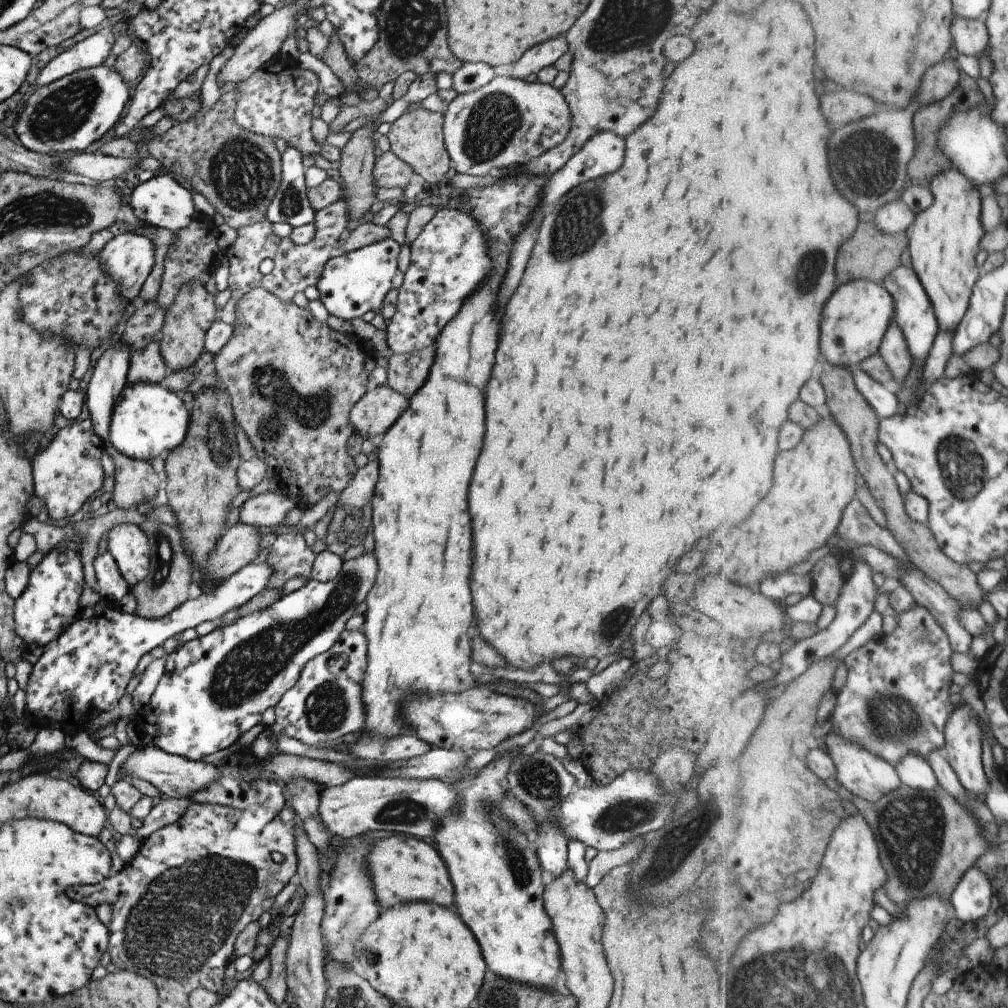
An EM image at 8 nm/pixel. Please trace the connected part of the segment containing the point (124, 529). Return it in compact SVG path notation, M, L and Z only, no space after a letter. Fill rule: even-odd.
M129 523L111 527L107 536L107 550L113 557L123 580L129 589L147 576L150 568L146 534Z

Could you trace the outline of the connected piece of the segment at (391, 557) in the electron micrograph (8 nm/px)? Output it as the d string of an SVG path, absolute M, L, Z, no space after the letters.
M511 167L500 169L501 172L514 170L512 173L505 173L489 186L475 187L467 189L459 198L455 209L470 213L470 217L477 221L482 237L486 242L486 253L490 258L490 275L461 303L456 310L455 316L445 326L441 327L437 338L433 341L435 356L427 375L427 380L423 386L408 398L407 408L401 412L399 418L382 434L381 442L376 448L378 462L378 481L375 485L373 496L371 497L371 522L373 530L371 534L374 540L373 554L376 556L378 571L374 578L374 585L366 596L365 606L367 609L363 614L364 622L361 631L365 635L366 665L362 682L362 701L367 712L367 720L362 726L361 735L358 739L364 739L367 734L371 736L397 736L403 730L403 724L399 720L399 702L403 696L417 692L417 694L435 693L458 693L471 687L479 687L469 673L471 663L469 656L469 626L473 626L473 606L471 606L471 592L469 592L469 570L471 570L471 526L469 526L469 514L467 514L467 484L473 474L475 458L481 450L481 440L483 440L483 392L479 388L485 388L491 364L493 364L493 352L497 348L497 338L499 338L499 320L497 320L496 301L498 292L506 270L508 269L508 258L512 248L512 240L515 234L519 233L532 219L536 209L540 206L542 190L549 180L549 175L534 175L521 169L521 167Z

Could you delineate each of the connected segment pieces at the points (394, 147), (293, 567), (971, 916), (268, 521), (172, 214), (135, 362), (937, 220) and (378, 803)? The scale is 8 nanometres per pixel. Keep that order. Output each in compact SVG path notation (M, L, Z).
M419 104L418 108L406 110L392 121L386 133L390 151L423 178L425 187L435 188L444 182L447 174L451 172L451 162L442 135L442 115L425 110Z
M295 530L276 535L263 555L271 569L263 589L280 591L285 582L295 576L306 582L310 579L315 554L305 544L304 537Z
M975 864L965 872L949 902L956 918L969 922L983 918L989 912L993 893L995 891L988 874Z
M281 488L251 495L240 504L238 522L250 527L273 528L281 524L285 513L295 505L294 495Z
M161 174L153 176L146 182L141 182L127 196L127 204L133 211L133 216L147 225L178 231L186 227L190 220L198 215L193 211L190 192L175 182L171 176Z
M151 339L142 349L130 352L125 385L136 382L159 384L165 376L165 366L158 349L158 342Z
M949 168L939 173L928 183L934 194L935 202L927 210L916 215L915 222L905 231L903 238L910 250L912 266L918 272L931 302L934 302L940 330L956 330L970 309L974 290L983 275L980 266L977 266L975 262L982 248L983 237L987 234L981 222L981 208L983 208L981 194L977 190L977 185L957 168Z
M350 778L347 782L344 782L342 785L336 787L326 787L323 792L319 794L319 804L318 804L318 813L320 816L320 821L322 825L325 825L329 832L333 834L338 834L343 838L351 838L351 836L357 836L357 834L361 835L367 830L383 830L383 832L398 832L403 834L411 834L411 836L417 836L417 838L421 838L421 836L431 836L433 834L434 828L438 823L439 817L442 817L445 813L448 813L453 807L458 805L458 802L461 799L458 798L456 794L456 790L447 785L447 781L440 782L435 779L400 779L400 778Z

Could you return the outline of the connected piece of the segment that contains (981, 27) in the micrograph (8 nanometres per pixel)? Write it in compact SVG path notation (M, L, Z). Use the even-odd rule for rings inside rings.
M956 14L951 25L954 46L961 55L981 56L990 45L990 30L986 23Z

